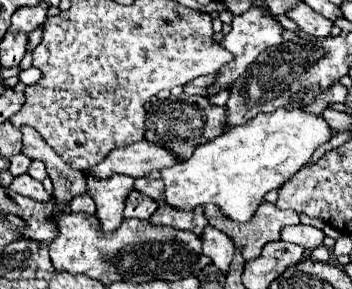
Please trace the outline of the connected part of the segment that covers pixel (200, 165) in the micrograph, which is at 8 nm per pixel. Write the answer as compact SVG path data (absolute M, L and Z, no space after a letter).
M295 96L289 108L277 108L271 114L259 114L253 120L227 128L219 138L199 146L189 160L161 170L165 182L165 204L193 210L201 204L215 204L225 216L237 222L253 218L263 196L277 190L293 178L315 154L315 150L333 138L331 126L321 114L309 114L301 96Z

